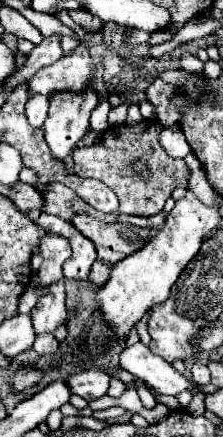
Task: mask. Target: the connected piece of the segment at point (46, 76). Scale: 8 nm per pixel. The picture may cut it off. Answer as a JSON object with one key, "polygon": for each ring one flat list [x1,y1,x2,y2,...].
{"polygon":[[76,48,70,56,64,56,62,60,42,68,42,72,34,74,30,80,30,96,44,94,52,96,60,90,84,90,94,74,94,64,88,54,88,48]]}

